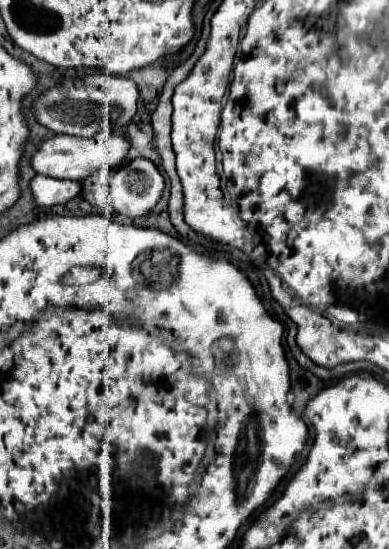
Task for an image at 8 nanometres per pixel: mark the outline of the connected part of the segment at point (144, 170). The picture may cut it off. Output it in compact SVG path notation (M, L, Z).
M136 158L112 174L110 200L116 212L140 218L154 210L162 198L164 186L166 184L158 168L146 158Z

